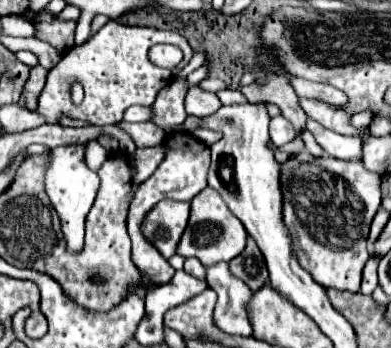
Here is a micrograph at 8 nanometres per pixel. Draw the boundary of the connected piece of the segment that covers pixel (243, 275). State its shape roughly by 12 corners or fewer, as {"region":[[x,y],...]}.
{"region":[[247,237],[231,273],[251,291],[269,281],[265,259]]}

